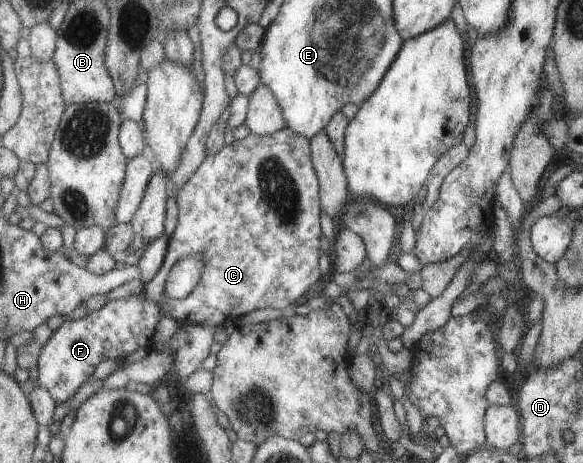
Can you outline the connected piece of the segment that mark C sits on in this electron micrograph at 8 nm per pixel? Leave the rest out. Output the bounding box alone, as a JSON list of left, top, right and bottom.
[144,129,323,325]

